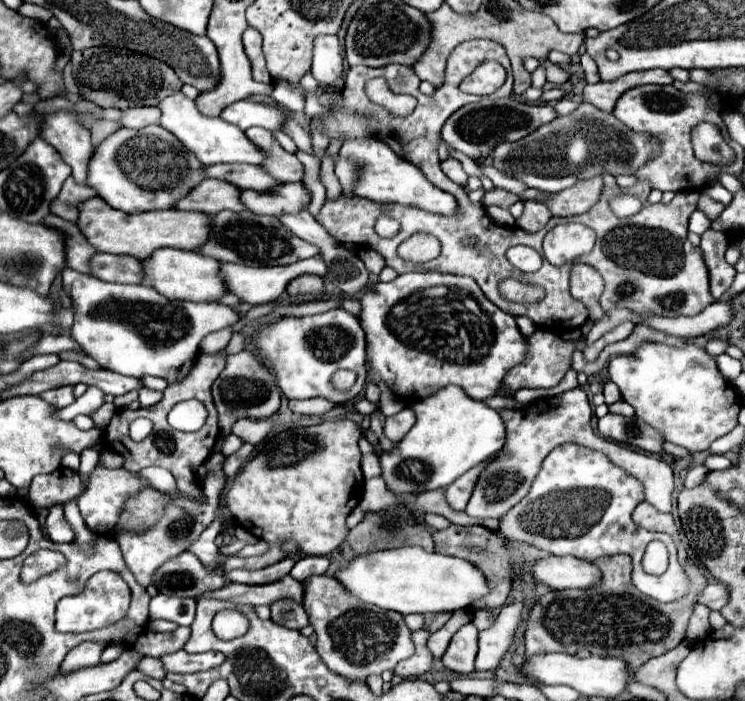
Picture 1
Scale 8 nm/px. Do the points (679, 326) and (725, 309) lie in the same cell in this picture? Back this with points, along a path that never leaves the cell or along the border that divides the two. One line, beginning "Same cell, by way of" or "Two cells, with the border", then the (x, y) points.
Same cell, by way of (702, 321)

